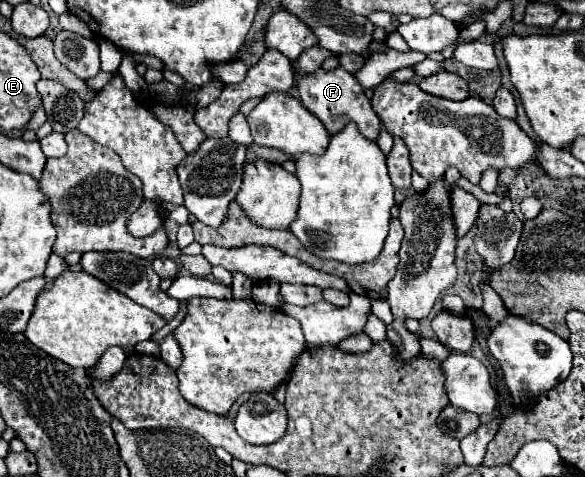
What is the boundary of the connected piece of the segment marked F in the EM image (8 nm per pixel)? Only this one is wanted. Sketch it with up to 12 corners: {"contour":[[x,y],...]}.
{"contour":[[342,66],[294,74],[298,98],[330,136],[354,122],[378,140],[380,120]]}

